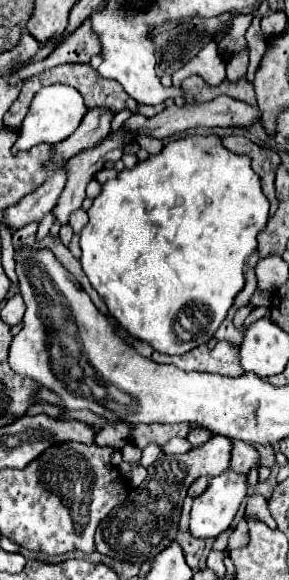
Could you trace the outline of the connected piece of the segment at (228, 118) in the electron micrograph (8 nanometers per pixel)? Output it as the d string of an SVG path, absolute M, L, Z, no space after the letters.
M220 95L216 97L214 101L208 101L208 103L200 103L200 105L192 105L192 103L186 103L184 107L166 107L162 113L158 113L156 117L152 119L146 119L142 115L138 117L130 117L124 127L130 127L130 129L138 129L140 133L138 135L150 135L150 137L156 137L156 139L168 139L172 135L178 135L180 131L186 131L190 127L198 127L198 125L204 125L204 127L252 127L260 123L262 125L262 113L256 105L248 105L244 101L236 101L232 97L226 97L226 95Z

